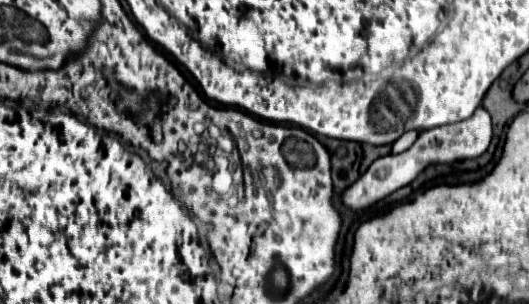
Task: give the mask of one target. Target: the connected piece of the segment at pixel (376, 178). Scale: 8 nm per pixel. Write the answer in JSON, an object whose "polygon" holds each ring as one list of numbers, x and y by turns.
{"polygon":[[478,108,470,120,462,120,458,124,450,124,450,126,438,126,434,130,424,130,418,134,418,140,402,154,388,154,384,158,378,158,342,196,344,204,354,208,354,210,362,210,382,198,386,198,388,194,392,194,394,190,408,186,424,168,428,168,430,164,450,164,456,160,466,160,466,158,478,158,482,156,492,140,492,122,490,122,490,114,484,108]]}

